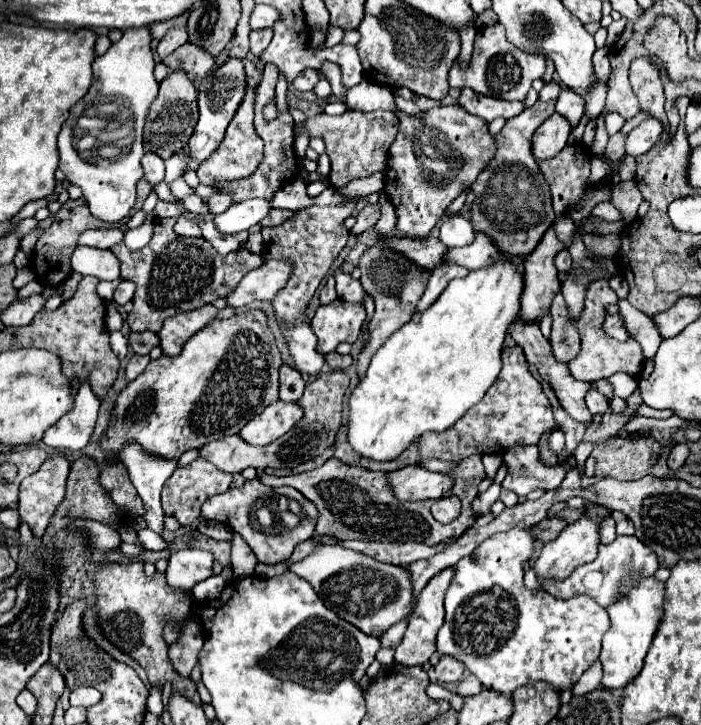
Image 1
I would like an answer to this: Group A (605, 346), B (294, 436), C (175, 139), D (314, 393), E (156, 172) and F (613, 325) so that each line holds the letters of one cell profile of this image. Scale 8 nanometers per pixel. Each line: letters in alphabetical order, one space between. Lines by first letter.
A
B D
C
E
F

